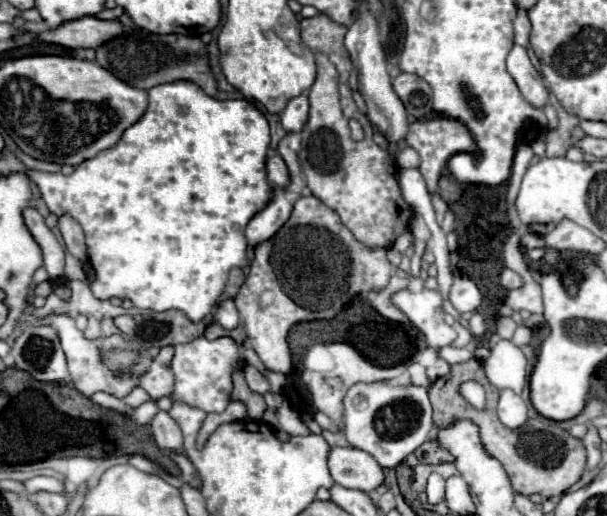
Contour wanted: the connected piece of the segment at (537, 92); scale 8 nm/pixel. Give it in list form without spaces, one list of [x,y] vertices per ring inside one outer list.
[[[514,45],[508,53],[508,71],[528,103],[534,107],[544,107],[548,103],[548,89],[544,87],[540,73],[534,69],[524,47]]]

